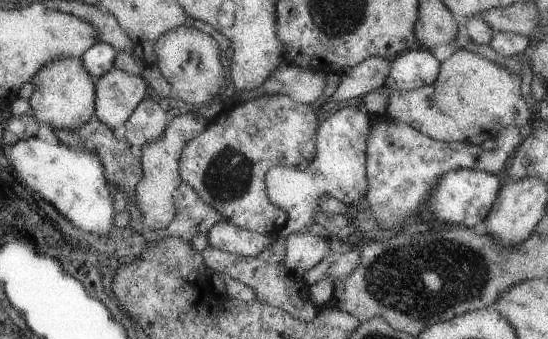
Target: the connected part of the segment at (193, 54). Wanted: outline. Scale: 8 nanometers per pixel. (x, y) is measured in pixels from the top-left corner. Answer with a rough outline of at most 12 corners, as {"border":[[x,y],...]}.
{"border":[[189,27],[153,45],[171,95],[209,104],[225,73],[217,43]]}

